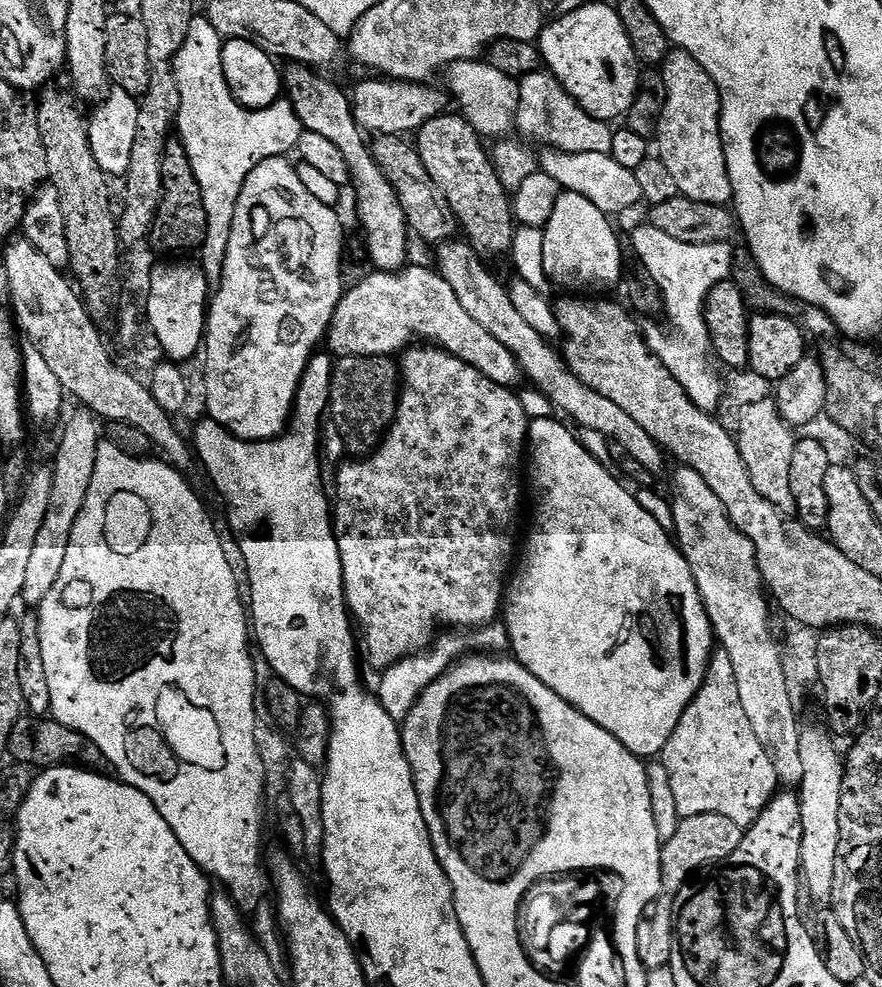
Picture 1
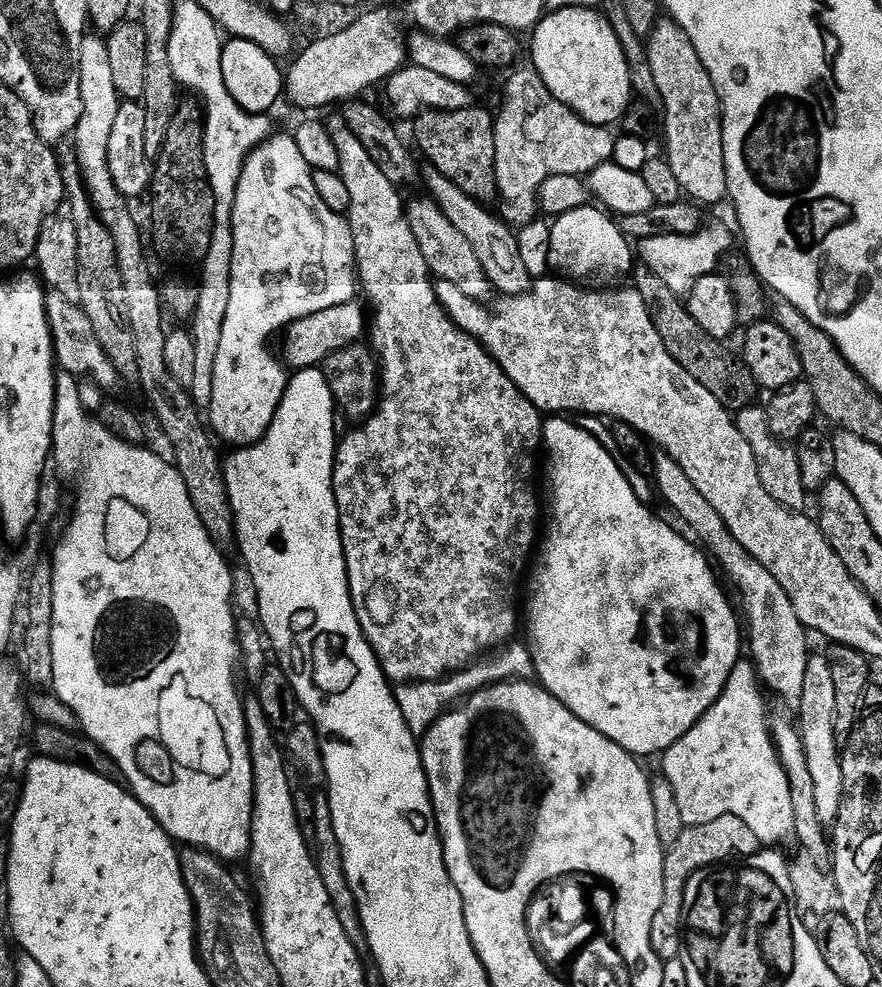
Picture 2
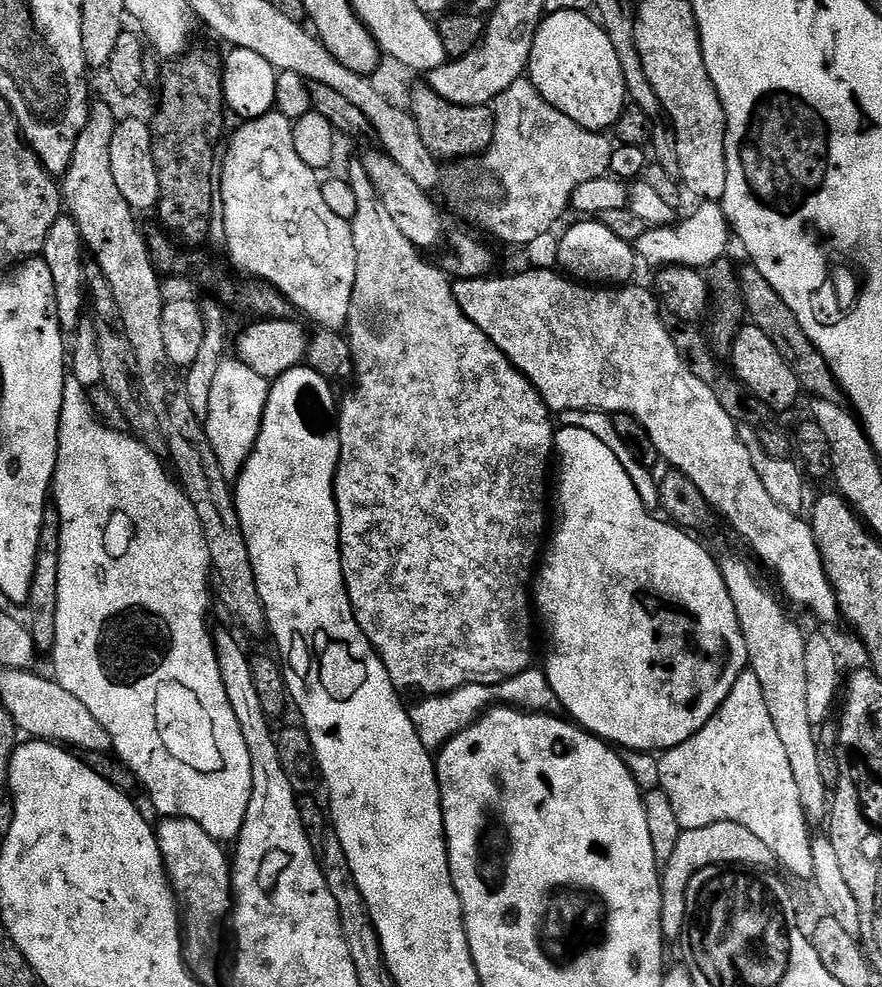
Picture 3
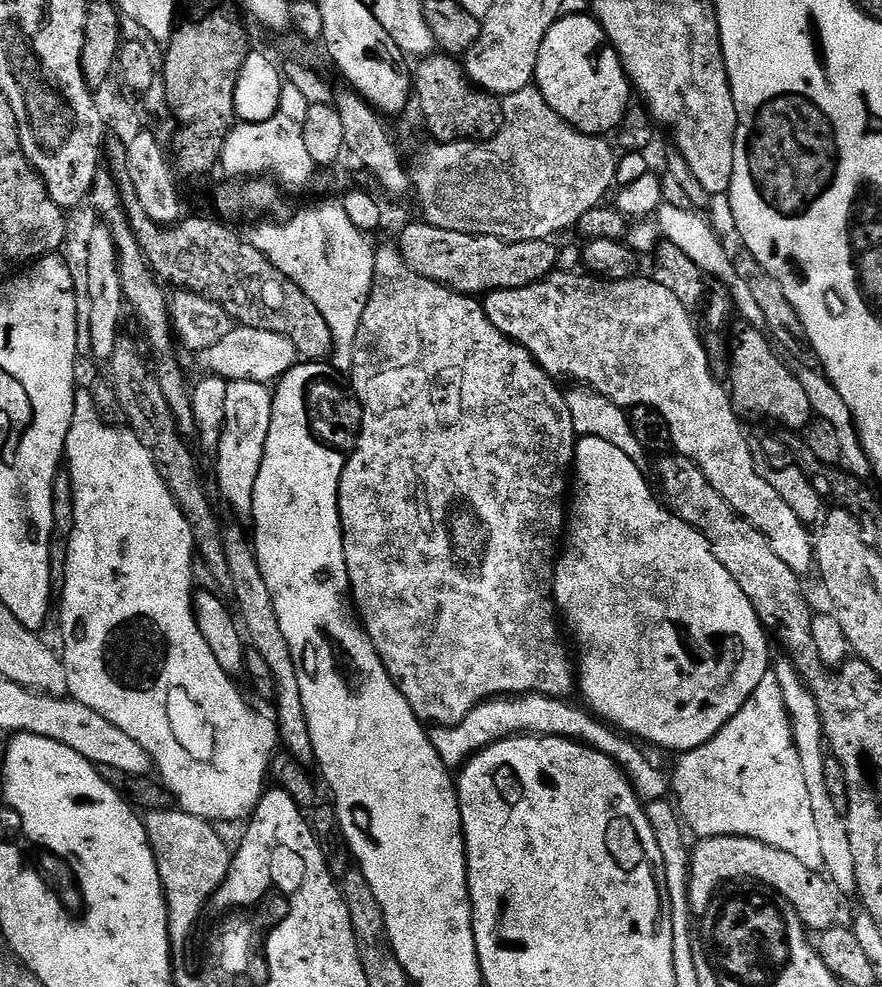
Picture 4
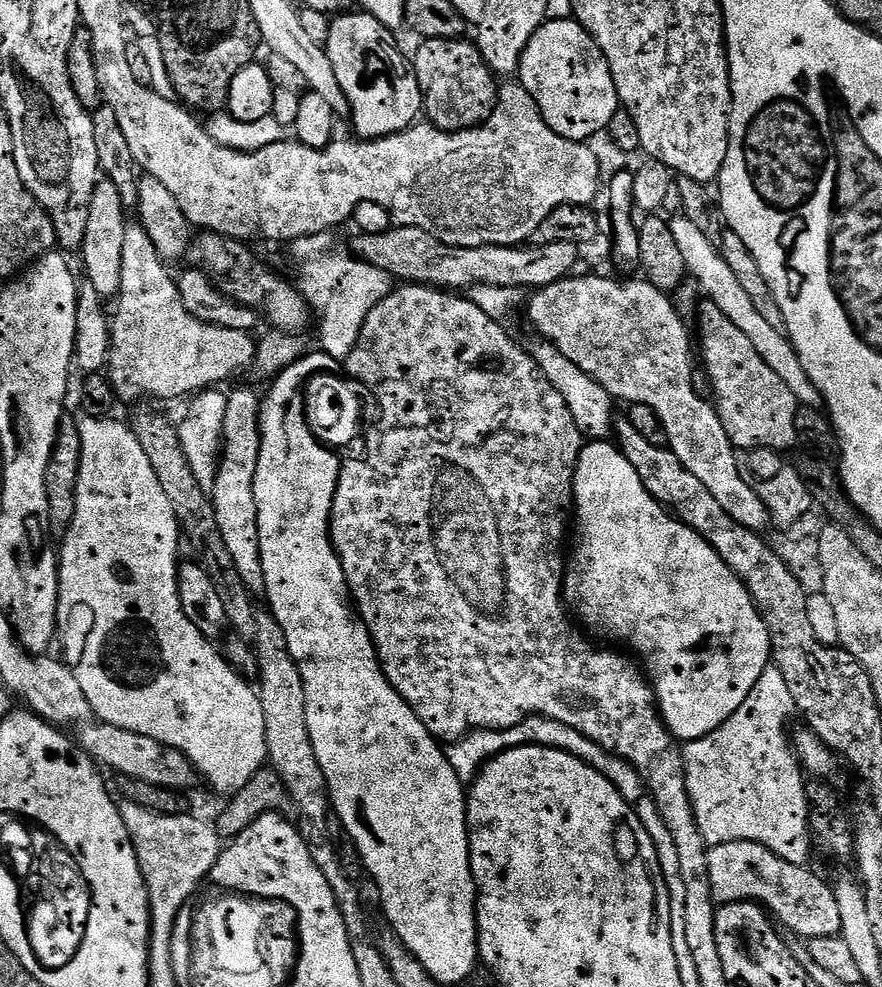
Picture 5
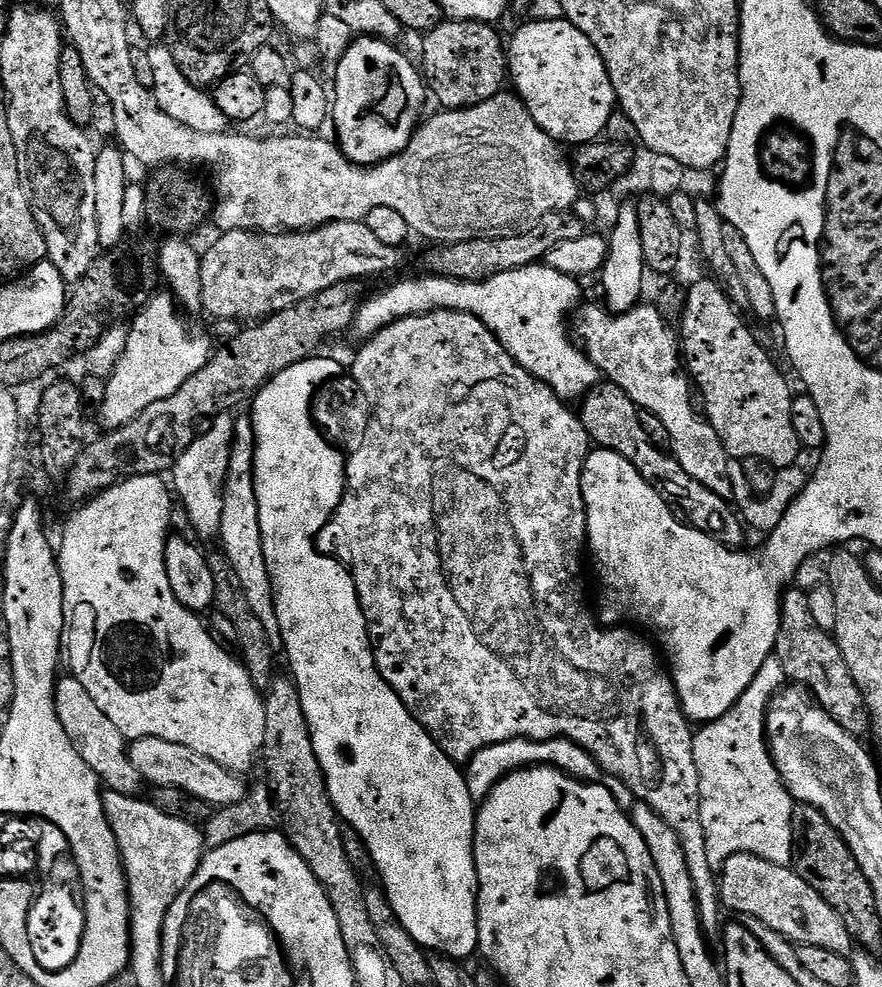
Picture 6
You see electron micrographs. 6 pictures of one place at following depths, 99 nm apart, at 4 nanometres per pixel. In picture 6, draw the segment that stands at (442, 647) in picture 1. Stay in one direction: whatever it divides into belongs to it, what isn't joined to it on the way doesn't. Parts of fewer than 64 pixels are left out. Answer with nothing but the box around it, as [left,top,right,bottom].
[463,738,638,810]

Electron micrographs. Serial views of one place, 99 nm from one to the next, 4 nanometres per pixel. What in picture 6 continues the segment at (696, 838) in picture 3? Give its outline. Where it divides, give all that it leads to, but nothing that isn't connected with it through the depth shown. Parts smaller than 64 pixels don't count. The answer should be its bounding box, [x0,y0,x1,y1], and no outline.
[718,854,854,956]

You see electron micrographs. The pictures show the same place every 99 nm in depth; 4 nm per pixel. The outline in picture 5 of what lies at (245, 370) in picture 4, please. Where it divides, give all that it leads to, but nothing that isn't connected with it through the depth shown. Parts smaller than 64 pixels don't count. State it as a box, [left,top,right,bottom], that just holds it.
[106,222,257,401]

